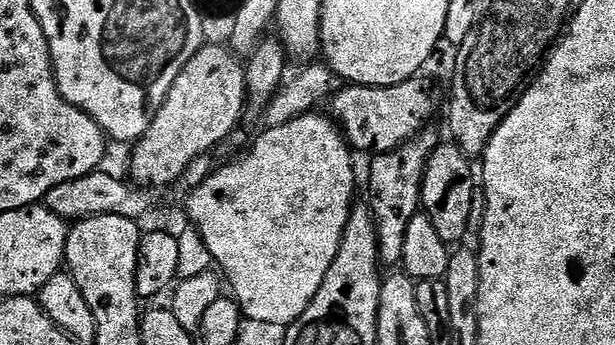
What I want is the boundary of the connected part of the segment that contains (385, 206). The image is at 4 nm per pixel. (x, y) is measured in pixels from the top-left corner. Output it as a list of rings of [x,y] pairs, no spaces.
[[[428,127],[417,133],[405,145],[399,145],[397,149],[391,149],[388,153],[376,153],[371,158],[373,161],[368,169],[368,197],[372,200],[370,208],[378,231],[381,266],[400,265],[402,247],[406,244],[406,227],[410,227],[410,219],[414,219],[414,215],[421,212],[420,196],[424,172],[437,144],[435,131]]]

